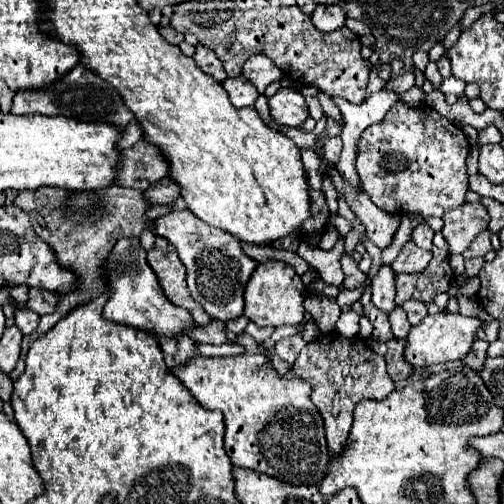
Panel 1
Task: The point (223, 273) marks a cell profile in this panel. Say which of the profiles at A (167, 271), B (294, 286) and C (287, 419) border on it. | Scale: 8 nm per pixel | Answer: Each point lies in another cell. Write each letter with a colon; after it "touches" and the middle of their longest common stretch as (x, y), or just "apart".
A: touches (186, 276)
B: touches (245, 288)
C: apart

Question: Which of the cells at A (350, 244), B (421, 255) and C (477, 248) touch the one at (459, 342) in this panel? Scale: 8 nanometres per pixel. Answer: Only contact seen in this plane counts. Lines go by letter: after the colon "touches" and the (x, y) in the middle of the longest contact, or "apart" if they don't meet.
A: apart
B: apart
C: apart

